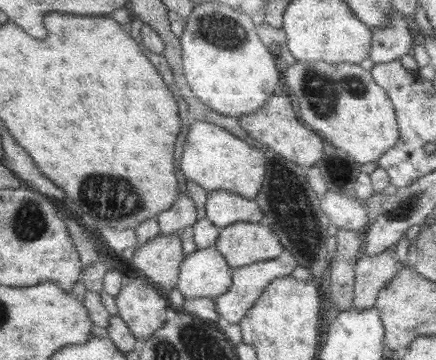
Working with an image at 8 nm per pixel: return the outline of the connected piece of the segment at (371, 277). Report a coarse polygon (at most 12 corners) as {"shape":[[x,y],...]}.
{"shape":[[396,246],[355,263],[353,304],[365,310],[395,277]]}

